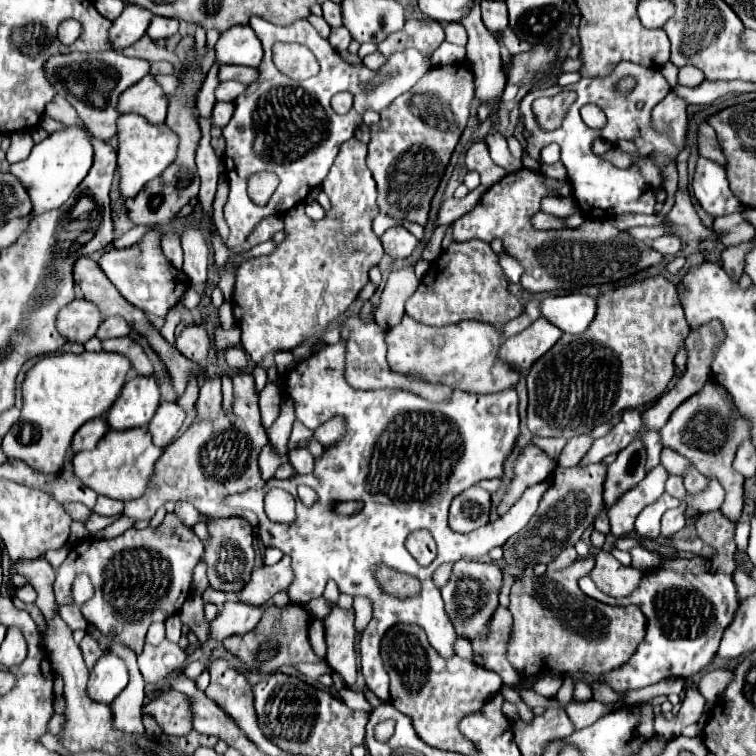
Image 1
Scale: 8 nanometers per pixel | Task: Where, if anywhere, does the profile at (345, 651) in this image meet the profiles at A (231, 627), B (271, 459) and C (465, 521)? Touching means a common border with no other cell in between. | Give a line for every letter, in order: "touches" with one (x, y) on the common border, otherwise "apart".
A: apart
B: apart
C: apart

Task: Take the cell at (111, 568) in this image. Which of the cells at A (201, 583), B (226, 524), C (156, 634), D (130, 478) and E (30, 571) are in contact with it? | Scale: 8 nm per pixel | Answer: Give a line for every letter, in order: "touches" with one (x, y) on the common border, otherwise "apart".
A: touches (192, 576)
B: touches (203, 551)
C: touches (147, 631)
D: apart
E: touches (53, 590)

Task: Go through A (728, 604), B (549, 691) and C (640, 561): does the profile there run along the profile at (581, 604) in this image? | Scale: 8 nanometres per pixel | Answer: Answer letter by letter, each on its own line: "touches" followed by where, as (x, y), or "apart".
A: touches (613, 605)
B: touches (550, 675)
C: apart

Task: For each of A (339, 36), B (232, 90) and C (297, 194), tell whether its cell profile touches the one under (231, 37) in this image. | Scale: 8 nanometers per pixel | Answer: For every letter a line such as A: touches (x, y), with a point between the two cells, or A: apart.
A: apart
B: apart
C: touches (260, 43)

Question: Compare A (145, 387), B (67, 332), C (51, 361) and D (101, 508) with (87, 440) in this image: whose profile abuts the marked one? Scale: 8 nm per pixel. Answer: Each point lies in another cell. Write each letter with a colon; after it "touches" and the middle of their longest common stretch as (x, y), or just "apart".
A: touches (106, 422)
B: apart
C: touches (82, 425)
D: apart

